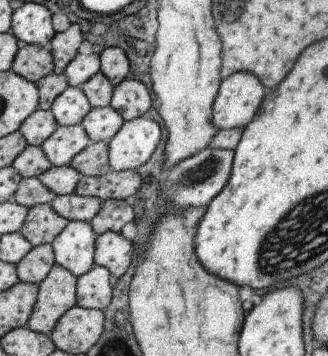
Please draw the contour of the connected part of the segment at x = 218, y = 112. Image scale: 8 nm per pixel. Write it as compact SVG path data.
M235 72L220 79L211 105L211 122L219 129L243 130L255 116L265 96L259 80L249 72Z

